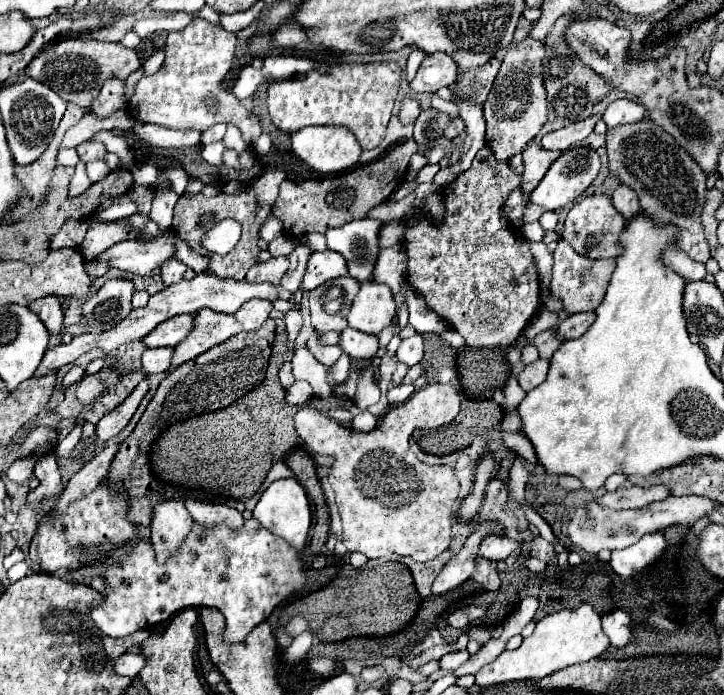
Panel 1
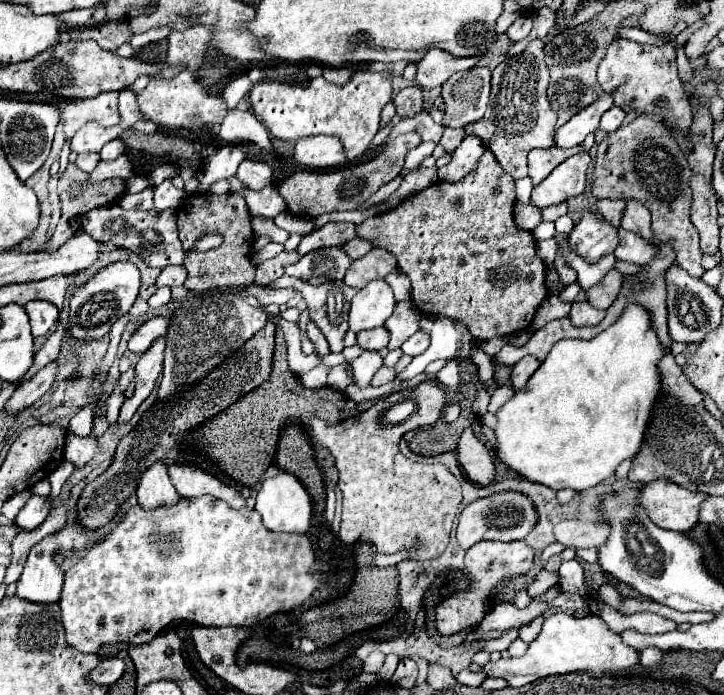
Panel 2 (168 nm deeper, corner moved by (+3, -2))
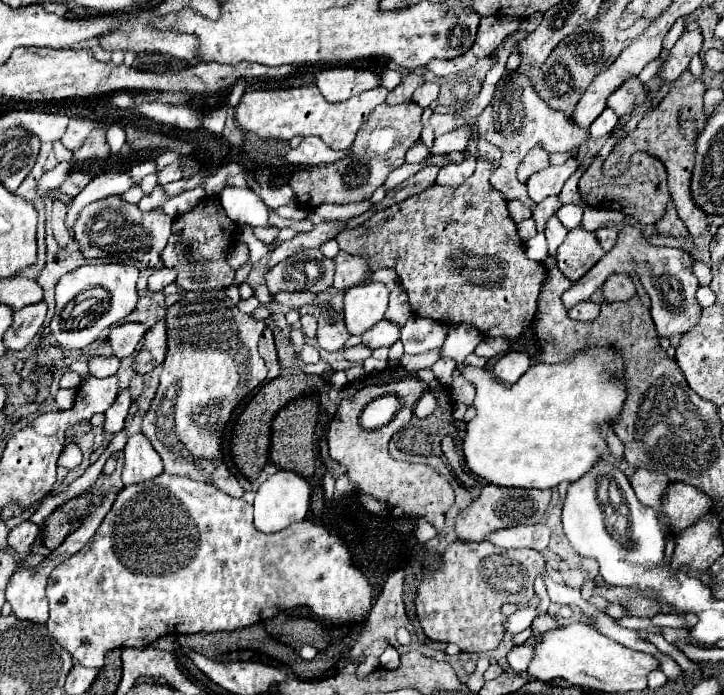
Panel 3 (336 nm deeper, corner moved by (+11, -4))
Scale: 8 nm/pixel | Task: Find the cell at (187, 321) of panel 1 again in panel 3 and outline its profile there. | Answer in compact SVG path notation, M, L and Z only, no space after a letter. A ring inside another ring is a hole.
M124 323L124 325L114 327L112 333L108 333L108 343L112 345L114 355L120 359L132 355L138 341L144 337L146 331L148 327L142 323Z

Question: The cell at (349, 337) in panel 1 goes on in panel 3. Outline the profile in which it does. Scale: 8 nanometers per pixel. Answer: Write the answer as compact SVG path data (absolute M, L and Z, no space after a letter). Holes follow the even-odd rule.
M382 319L380 323L376 323L372 329L362 333L362 343L370 349L378 349L378 347L390 347L396 339L400 339L400 327Z

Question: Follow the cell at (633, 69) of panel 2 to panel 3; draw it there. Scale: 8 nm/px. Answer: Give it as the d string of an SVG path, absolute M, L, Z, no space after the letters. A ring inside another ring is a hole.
M634 75L630 79L626 79L610 97L608 97L608 107L616 111L618 117L632 113L636 107L640 107L642 103L648 101L650 91L646 89L646 85Z

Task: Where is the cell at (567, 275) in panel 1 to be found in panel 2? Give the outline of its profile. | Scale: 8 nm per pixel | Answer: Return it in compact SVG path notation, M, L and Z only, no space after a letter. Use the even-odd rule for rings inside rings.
M618 269L608 271L608 275L598 285L588 289L588 303L594 305L596 309L608 309L620 293L622 281L624 281L624 275Z

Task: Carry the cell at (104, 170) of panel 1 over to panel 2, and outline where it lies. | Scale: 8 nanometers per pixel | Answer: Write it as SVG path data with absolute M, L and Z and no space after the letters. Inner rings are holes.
M84 153L84 155L78 155L78 157L76 157L74 165L76 165L80 171L84 171L84 173L92 173L94 167L98 165L98 161L100 161L100 155L98 155L98 153Z

